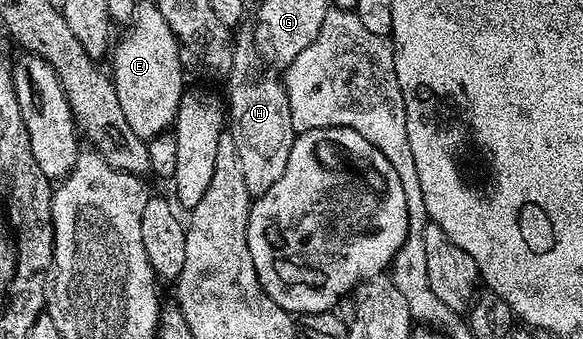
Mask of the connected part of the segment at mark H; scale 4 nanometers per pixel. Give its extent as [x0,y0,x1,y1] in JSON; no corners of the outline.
[226,34,298,197]

